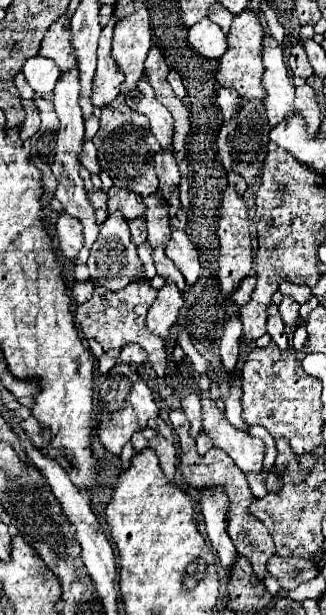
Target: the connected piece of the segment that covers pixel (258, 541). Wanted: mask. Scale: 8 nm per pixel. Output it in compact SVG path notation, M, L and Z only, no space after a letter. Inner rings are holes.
M181 409L177 411L171 411L169 415L169 421L179 437L179 445L181 445L181 475L187 479L187 483L193 487L193 489L205 489L205 487L213 487L213 489L221 489L227 499L229 499L229 509L227 509L227 535L229 539L233 541L239 557L245 557L251 567L253 567L253 573L257 579L265 579L269 575L267 571L267 561L269 557L273 555L273 539L269 537L269 531L265 529L265 525L253 517L249 513L249 507L251 503L255 501L255 495L247 483L247 477L245 473L241 473L241 469L237 469L237 465L233 463L233 459L221 451L221 449L209 449L205 455L199 455L197 453L197 447L195 447L195 439L189 437L189 421L185 421L185 415L181 413Z

